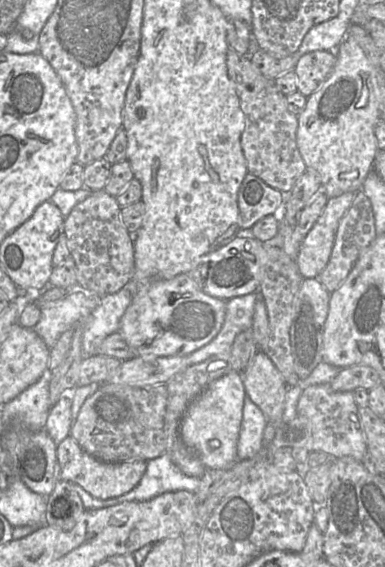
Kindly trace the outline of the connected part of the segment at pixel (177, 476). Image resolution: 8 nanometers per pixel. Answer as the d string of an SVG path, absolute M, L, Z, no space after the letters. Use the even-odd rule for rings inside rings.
M166 453L148 460L146 471L139 483L132 490L118 497L99 499L78 484L71 483L86 510L106 508L123 502L149 501L166 492L185 490L195 493L199 484L200 478L185 475Z

